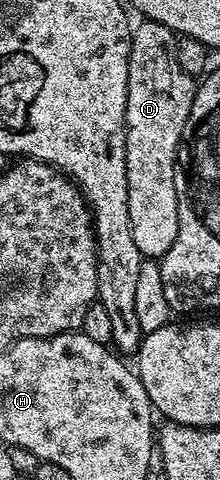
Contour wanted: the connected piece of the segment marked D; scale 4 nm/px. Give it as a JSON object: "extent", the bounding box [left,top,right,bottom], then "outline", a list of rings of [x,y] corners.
{"extent":[126,20,197,259],"outline":[[[141,20],[132,30],[132,50],[128,60],[128,94],[126,95],[126,183],[128,184],[128,210],[130,211],[130,231],[134,231],[134,243],[138,251],[146,259],[159,259],[174,247],[174,239],[178,239],[178,195],[176,194],[176,156],[180,150],[180,140],[186,127],[186,119],[190,115],[190,107],[194,103],[197,82],[179,66],[176,58],[177,34],[170,27],[157,21]]]}

